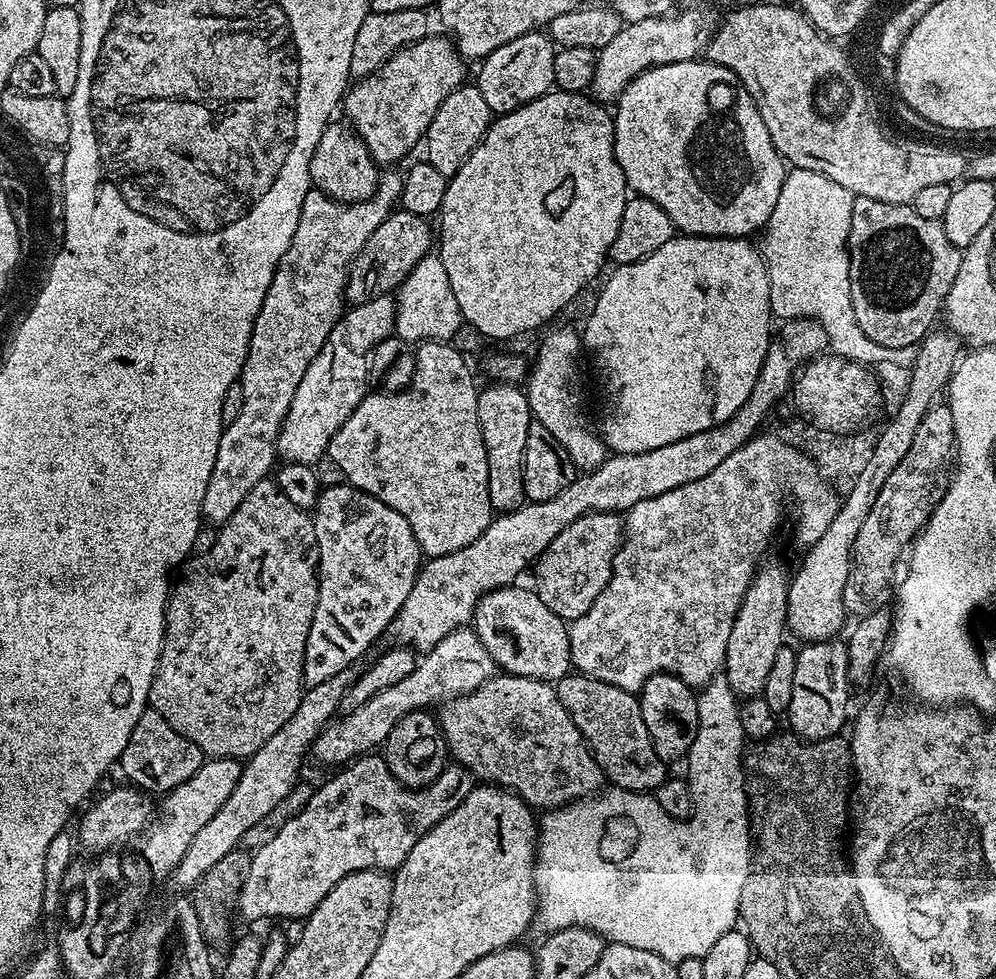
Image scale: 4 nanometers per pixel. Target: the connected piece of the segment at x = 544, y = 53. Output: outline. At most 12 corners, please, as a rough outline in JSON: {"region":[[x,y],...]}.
{"region":[[537,30],[479,61],[492,113],[553,91],[552,37]]}

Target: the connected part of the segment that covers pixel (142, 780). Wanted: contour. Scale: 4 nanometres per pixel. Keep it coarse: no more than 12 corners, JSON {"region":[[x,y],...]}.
{"region":[[145,710],[118,768],[145,793],[167,794],[204,752]]}

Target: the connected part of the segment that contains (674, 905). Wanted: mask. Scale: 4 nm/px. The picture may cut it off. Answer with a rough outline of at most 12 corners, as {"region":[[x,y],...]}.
{"region":[[699,689],[692,814],[609,787],[545,811],[541,933],[664,960],[738,924],[746,737]]}

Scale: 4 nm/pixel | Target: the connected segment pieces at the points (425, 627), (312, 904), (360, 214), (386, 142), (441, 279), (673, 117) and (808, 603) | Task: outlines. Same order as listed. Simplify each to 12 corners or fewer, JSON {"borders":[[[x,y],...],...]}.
{"borders":[[[775,329],[750,398],[670,446],[612,454],[550,502],[497,515],[423,561],[390,636],[428,652],[588,512],[706,478],[828,348]],[[365,754],[251,853],[238,916],[307,918],[395,870],[474,777],[424,788]],[[309,190],[262,298],[202,516],[225,524],[278,460],[348,271],[399,205]],[[430,34],[361,76],[347,123],[380,166],[423,141],[466,61]],[[439,254],[401,282],[395,335],[450,342],[462,317]],[[729,68],[614,104],[629,189],[685,236],[759,233],[786,162]],[[953,332],[920,341],[905,401],[834,522],[788,581],[787,631],[833,639],[846,619],[852,543],[961,356]]]}

